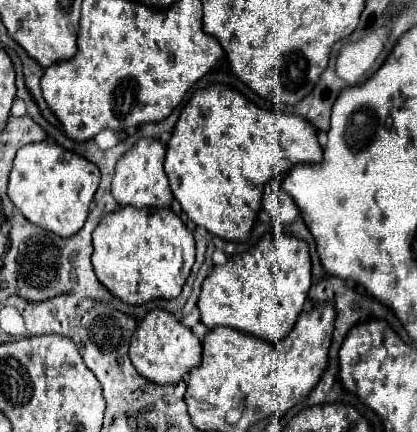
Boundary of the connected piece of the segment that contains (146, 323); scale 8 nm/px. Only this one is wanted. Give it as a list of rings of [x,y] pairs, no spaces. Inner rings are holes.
[[[154,309],[142,319],[142,323],[138,325],[138,329],[132,335],[130,361],[136,367],[136,371],[142,377],[146,377],[148,381],[152,381],[156,385],[176,385],[178,381],[184,379],[186,373],[190,373],[190,369],[200,365],[202,343],[172,313]]]

